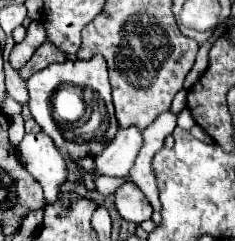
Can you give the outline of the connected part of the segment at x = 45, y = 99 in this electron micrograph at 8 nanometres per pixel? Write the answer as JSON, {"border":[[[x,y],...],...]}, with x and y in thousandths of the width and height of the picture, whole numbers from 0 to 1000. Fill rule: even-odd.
{"border":[[[400,232],[383,249],[281,249],[264,266],[213,266],[187,290],[145,299],[111,332],[111,373],[119,373],[119,448],[136,465],[136,490],[170,515],[179,548],[196,548],[230,606],[255,622],[281,622],[281,639],[332,680],[357,647],[409,656],[468,581],[485,581],[502,548],[502,498],[477,432],[477,357],[460,340],[460,282],[451,249],[434,232]],[[255,349],[306,349],[332,357],[357,382],[357,432],[366,432],[366,473],[298,515],[298,506],[238,506],[221,481],[221,415]]]}

